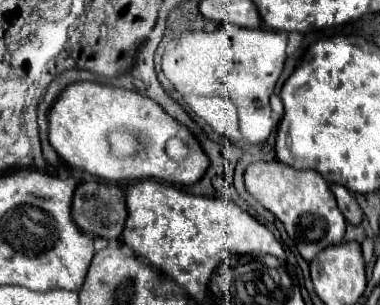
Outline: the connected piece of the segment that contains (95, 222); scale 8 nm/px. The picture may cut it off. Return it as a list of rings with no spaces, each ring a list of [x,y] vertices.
[[[84,183],[74,195],[74,219],[86,233],[118,239],[128,211],[124,191],[118,185]]]

